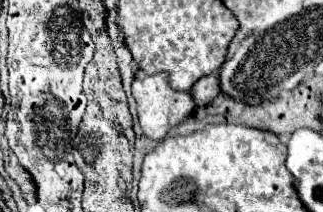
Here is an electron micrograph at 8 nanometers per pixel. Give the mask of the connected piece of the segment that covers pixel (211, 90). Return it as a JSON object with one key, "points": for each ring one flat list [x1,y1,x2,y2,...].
{"points":[[207,75,207,77,201,77,191,89,189,89,193,101,199,105,199,107,205,107,209,105,217,95,219,95,219,85,217,85,217,75]]}

